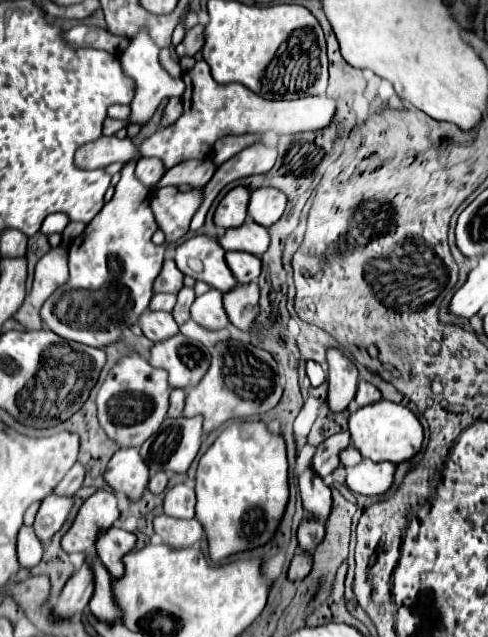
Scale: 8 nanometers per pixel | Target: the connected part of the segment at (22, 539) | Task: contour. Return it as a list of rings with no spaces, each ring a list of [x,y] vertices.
[[[23,526],[19,530],[19,540],[17,540],[17,558],[21,568],[33,568],[39,564],[43,556],[43,544],[33,532],[33,526]]]

